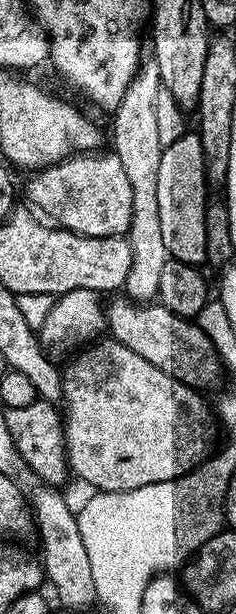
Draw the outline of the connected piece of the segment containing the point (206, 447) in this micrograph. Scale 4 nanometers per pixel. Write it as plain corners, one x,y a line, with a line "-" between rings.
109,337
103,338
101,341
95,341
85,349
79,350
70,361
71,363
64,367
62,371
62,400
64,402
64,426
66,429
66,459
70,463
70,469
75,480
77,478
83,479
88,486
98,487
99,492
135,491
136,489
144,489
144,485
178,479
206,462
212,451
210,442
214,439
215,420
212,418
211,404
209,407
198,396
201,394
195,388
176,381
176,377
168,377
168,373
156,369
156,365
150,364
149,361
144,361
144,357
132,353
132,349
128,349
128,345
120,345

